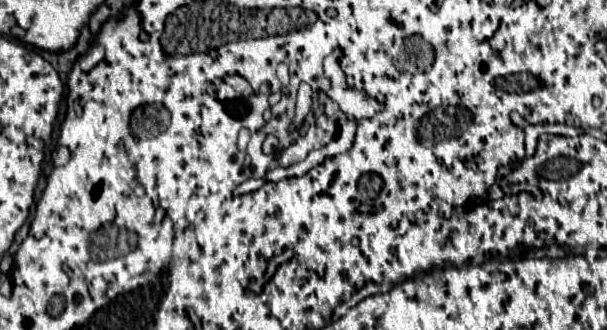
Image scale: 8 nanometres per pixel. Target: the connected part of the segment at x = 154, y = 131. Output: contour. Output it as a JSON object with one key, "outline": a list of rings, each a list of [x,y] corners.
{"outline":[[[142,104],[132,112],[132,136],[136,136],[136,140],[152,140],[152,136],[160,136],[160,126],[168,124],[168,108],[164,108],[164,104]]]}

